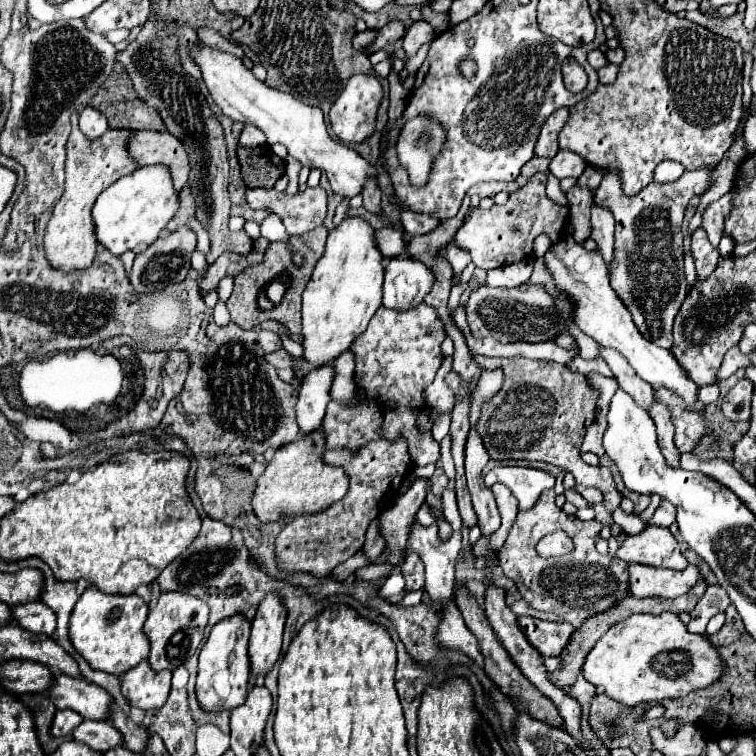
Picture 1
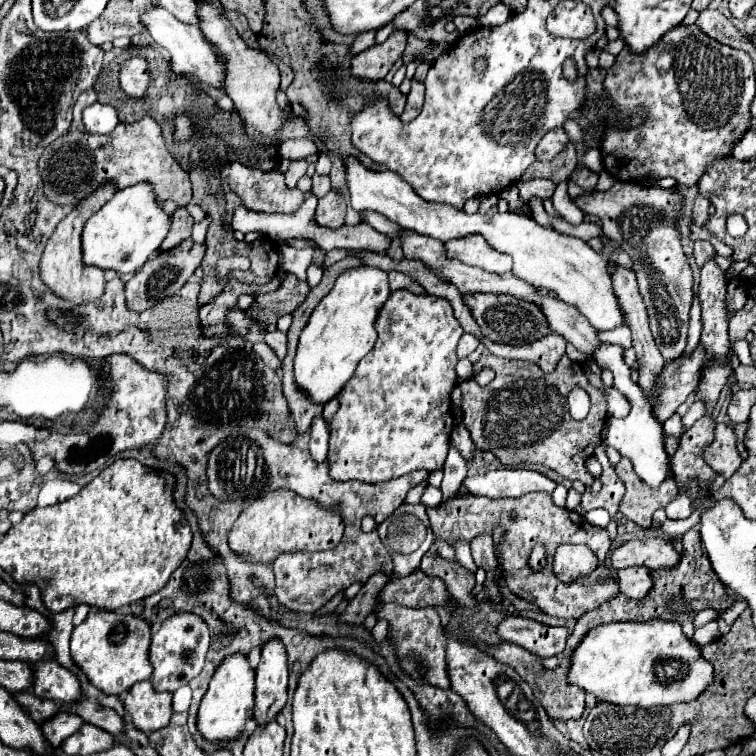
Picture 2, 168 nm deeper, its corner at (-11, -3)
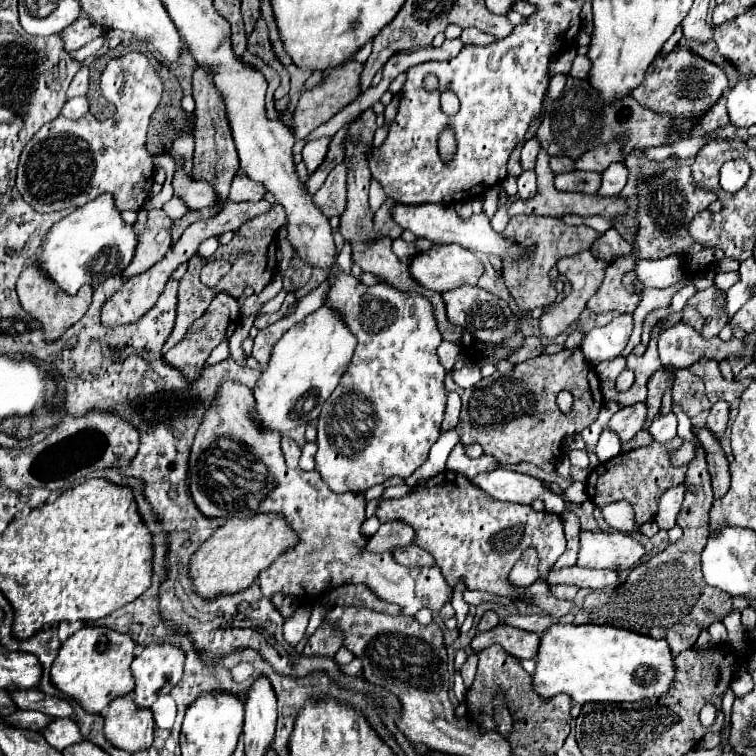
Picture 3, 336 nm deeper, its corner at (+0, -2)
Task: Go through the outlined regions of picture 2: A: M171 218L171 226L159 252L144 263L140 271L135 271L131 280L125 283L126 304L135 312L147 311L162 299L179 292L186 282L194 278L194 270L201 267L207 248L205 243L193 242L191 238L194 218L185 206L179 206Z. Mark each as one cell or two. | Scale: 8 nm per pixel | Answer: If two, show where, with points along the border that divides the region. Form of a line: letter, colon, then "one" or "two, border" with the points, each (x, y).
A: two, border (190, 237), (182, 240), (176, 246), (159, 251)

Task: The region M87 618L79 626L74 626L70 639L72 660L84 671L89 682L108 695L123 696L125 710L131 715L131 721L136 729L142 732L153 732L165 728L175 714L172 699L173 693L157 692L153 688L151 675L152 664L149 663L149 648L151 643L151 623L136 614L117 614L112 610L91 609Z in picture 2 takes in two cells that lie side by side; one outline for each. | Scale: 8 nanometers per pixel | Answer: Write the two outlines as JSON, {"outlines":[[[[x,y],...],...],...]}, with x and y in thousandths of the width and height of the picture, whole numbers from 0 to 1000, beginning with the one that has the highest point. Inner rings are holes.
{"outlines":[[[[120,806],[104,828],[98,828],[93,845],[95,873],[111,888],[118,902],[143,919],[164,921],[176,905],[200,898],[202,882],[197,877],[200,824],[180,812],[155,812],[148,807]]],[[[197,898],[176,905],[164,918],[163,931],[180,964],[194,970],[218,963],[225,956],[231,944],[228,925],[229,917],[208,915]]]]}

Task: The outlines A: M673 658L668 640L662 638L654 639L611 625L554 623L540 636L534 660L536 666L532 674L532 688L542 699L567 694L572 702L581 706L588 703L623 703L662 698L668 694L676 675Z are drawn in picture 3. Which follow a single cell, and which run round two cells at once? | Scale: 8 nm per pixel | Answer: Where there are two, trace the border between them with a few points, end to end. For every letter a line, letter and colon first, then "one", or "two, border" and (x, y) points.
A: one

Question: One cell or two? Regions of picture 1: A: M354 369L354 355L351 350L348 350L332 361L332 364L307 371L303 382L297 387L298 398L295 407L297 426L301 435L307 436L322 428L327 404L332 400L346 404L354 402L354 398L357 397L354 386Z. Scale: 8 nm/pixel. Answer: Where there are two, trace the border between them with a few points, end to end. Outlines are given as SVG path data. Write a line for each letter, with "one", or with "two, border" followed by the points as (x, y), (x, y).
A: two, border (332, 364), (334, 375), (329, 389), (331, 400)

